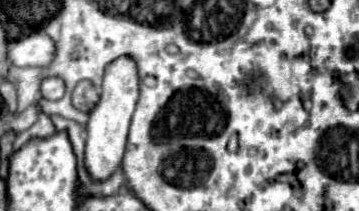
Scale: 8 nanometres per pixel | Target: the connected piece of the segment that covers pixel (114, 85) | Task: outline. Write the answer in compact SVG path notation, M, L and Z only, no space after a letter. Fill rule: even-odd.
M117 58L115 62L111 62L105 70L101 90L103 92L101 92L99 104L89 112L87 144L85 144L85 170L95 182L111 178L113 172L119 168L123 152L125 152L129 120L133 116L133 110L139 98L139 78L137 78L137 68L133 66L133 60Z

